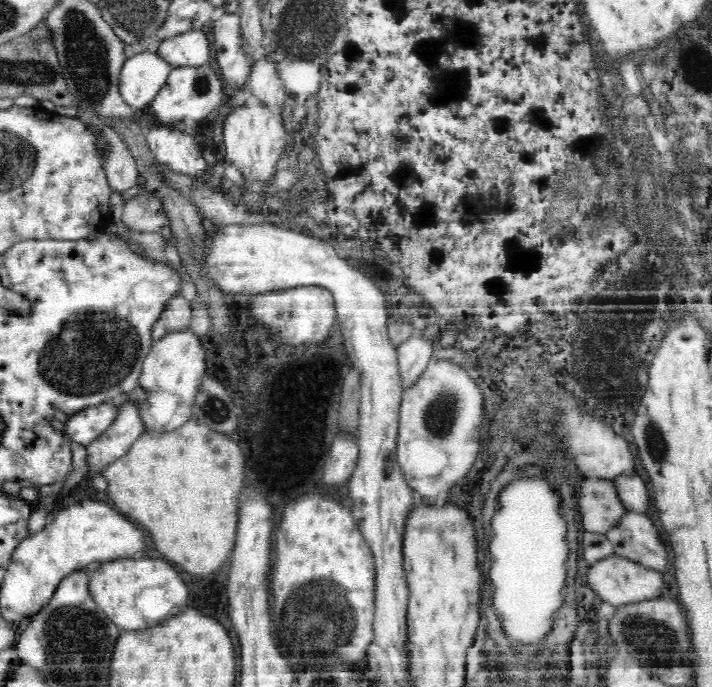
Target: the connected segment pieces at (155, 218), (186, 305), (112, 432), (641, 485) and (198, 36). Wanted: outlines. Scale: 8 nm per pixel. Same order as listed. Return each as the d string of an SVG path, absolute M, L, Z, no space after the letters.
M142 192L126 200L121 214L121 222L128 230L158 232L170 224L166 209L156 195Z
M178 295L166 304L158 322L152 328L151 337L153 340L160 340L162 336L176 332L177 329L189 328L191 322L192 306L184 297Z
M131 397L118 408L116 421L86 448L90 471L100 472L106 465L113 464L144 432L146 426L142 423L136 401Z
M620 474L620 476L612 479L612 483L614 483L622 505L624 505L628 511L645 515L648 513L648 508L650 508L651 505L651 497L648 495L646 482L644 482L640 476L637 474L634 476Z
M198 30L170 37L155 49L160 58L172 65L172 68L198 68L210 60L208 44L204 31Z

